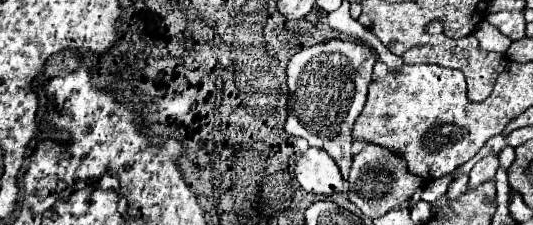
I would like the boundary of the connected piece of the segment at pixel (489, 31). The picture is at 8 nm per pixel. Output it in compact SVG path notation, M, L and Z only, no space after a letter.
M483 20L479 24L479 28L475 30L475 36L479 40L481 50L487 50L487 52L501 52L501 54L505 54L509 50L509 46L511 46L511 38L507 38L505 34L501 34L487 20Z

